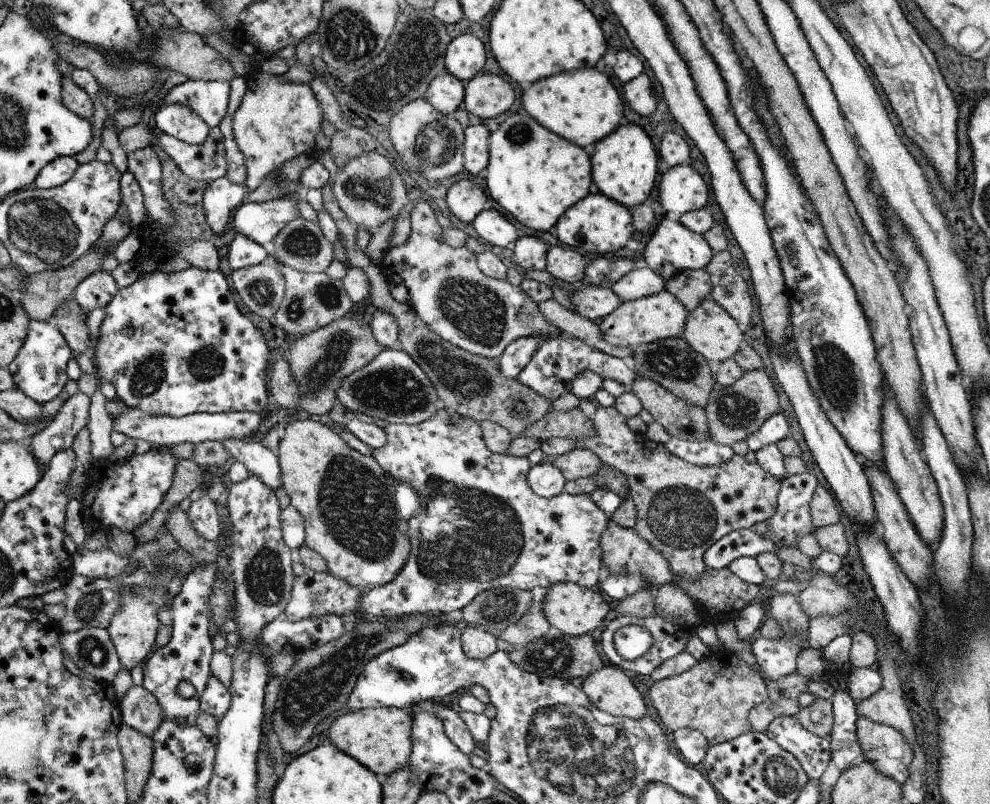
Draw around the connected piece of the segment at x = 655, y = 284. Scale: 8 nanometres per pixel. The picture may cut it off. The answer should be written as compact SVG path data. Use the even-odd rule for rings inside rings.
M640 264L638 268L622 276L618 282L614 282L610 288L621 301L632 301L658 294L665 289L665 280L647 266Z

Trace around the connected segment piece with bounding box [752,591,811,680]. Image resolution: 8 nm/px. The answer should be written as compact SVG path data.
M775 591L773 597L769 600L767 615L774 618L784 630L782 638L774 639L758 639L752 644L752 652L756 659L756 664L760 666L762 674L770 680L780 680L784 676L798 673L797 658L803 651L804 642L806 642L806 632L810 626L811 618L802 610L802 606L798 604L798 595L782 594Z

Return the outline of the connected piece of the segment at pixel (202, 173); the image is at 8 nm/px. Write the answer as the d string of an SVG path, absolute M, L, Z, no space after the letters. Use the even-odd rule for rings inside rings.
M219 126L211 128L210 136L199 145L188 144L164 133L158 138L158 145L190 178L211 183L226 176L224 136Z

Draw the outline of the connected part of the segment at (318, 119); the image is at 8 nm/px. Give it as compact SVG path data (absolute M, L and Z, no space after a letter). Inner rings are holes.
M254 69L246 76L248 90L233 114L232 132L246 165L248 192L263 184L264 178L288 160L306 154L316 144L316 134L322 128L322 108L310 84L284 82L282 75L272 76Z

